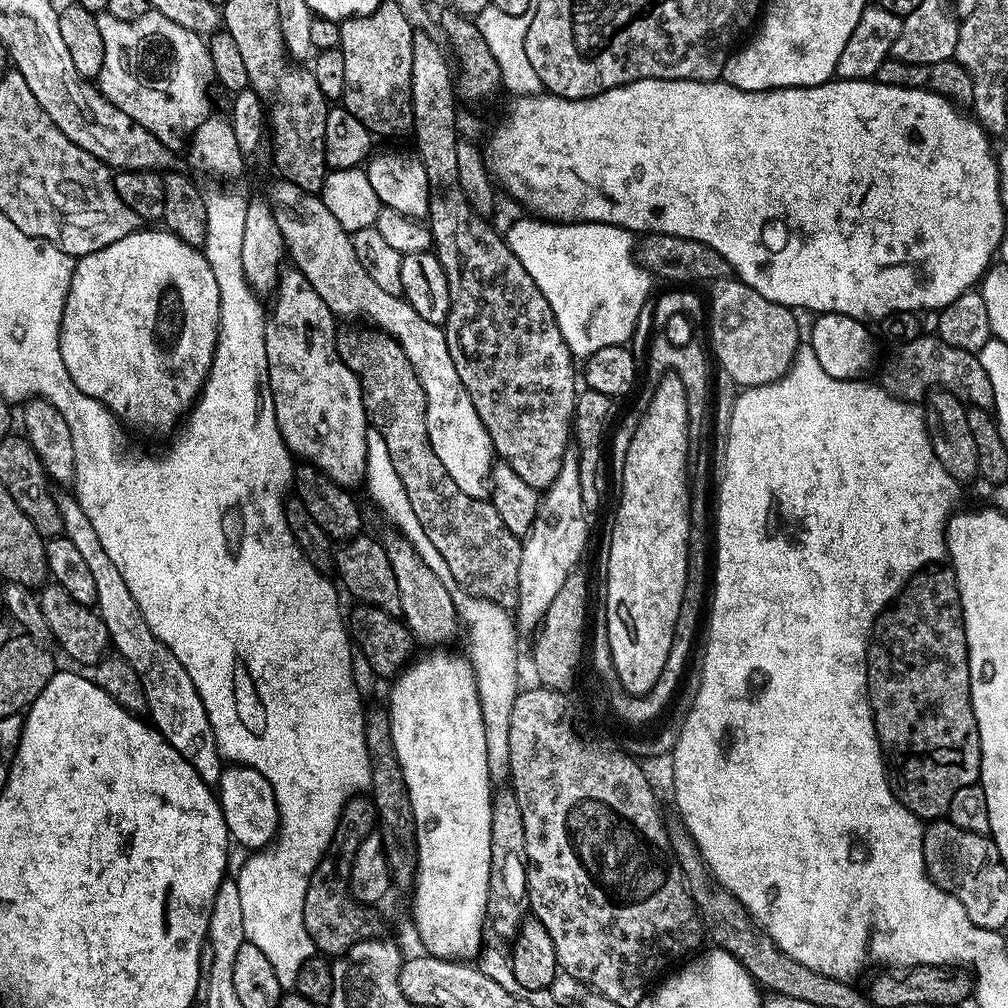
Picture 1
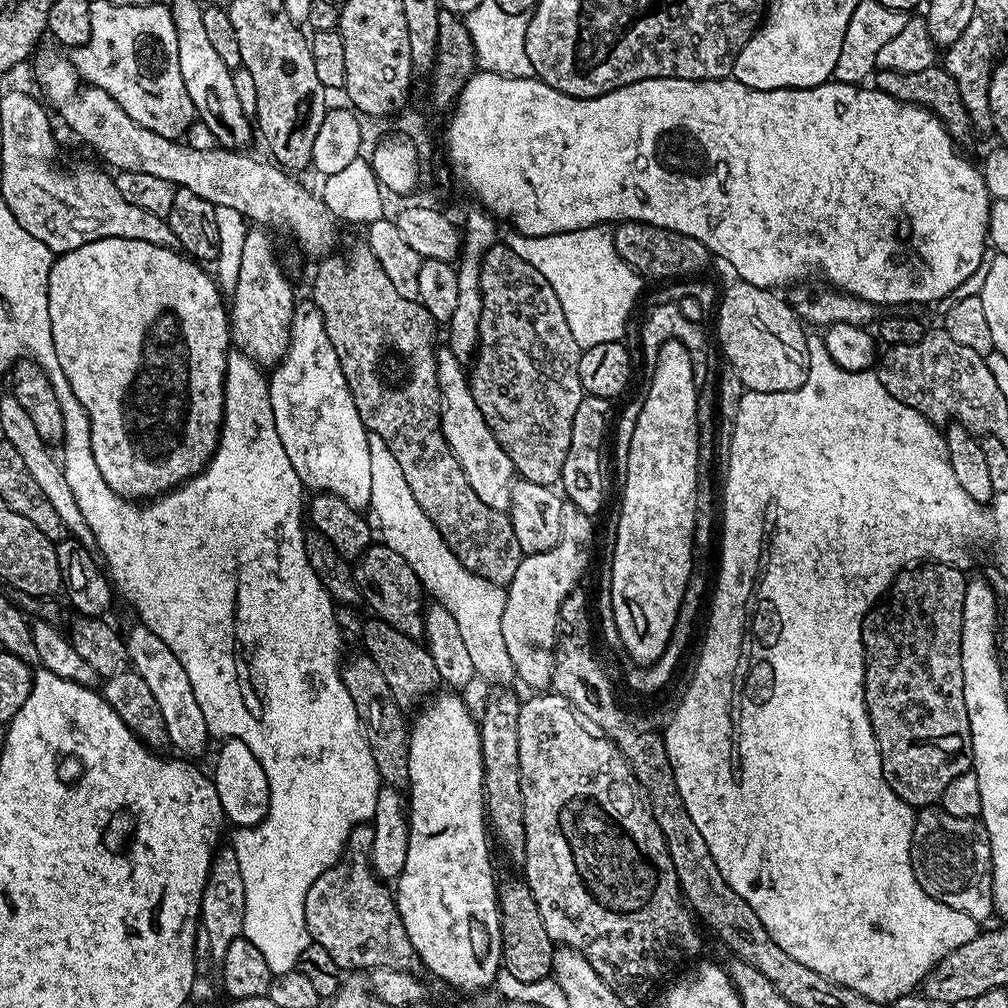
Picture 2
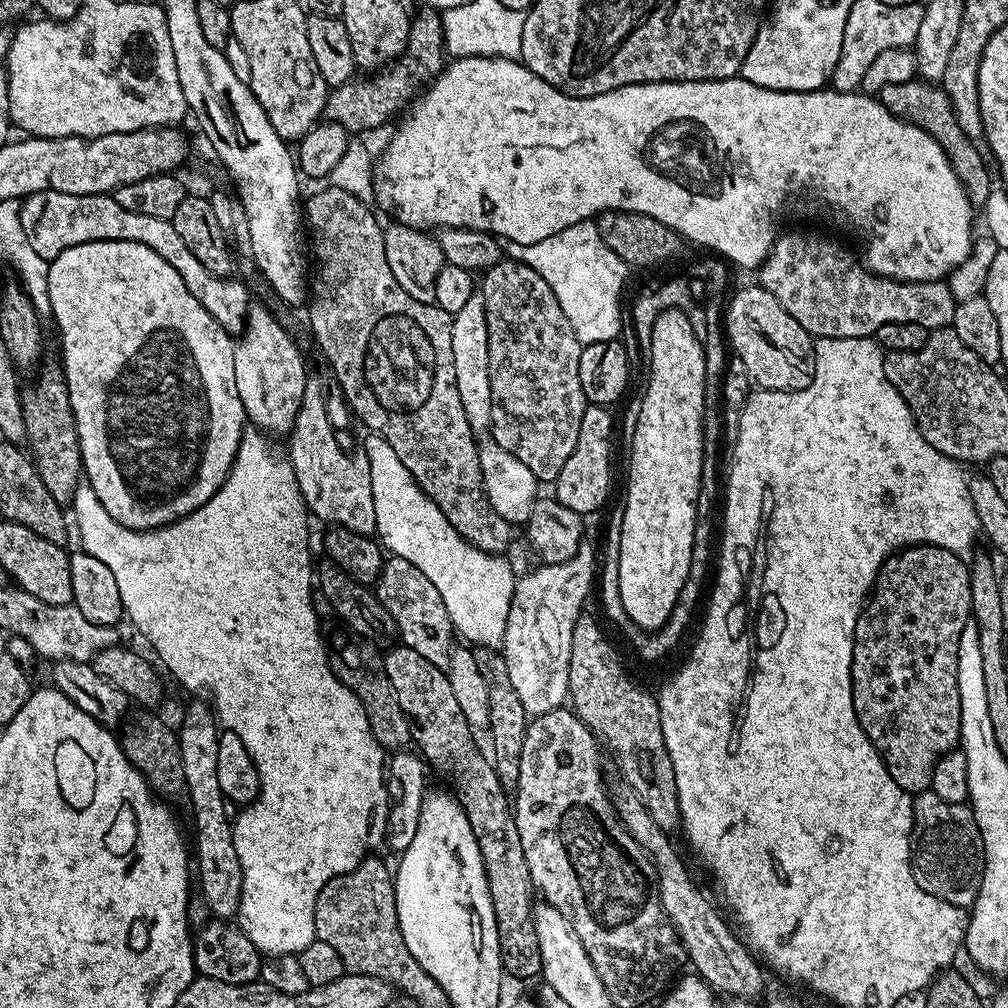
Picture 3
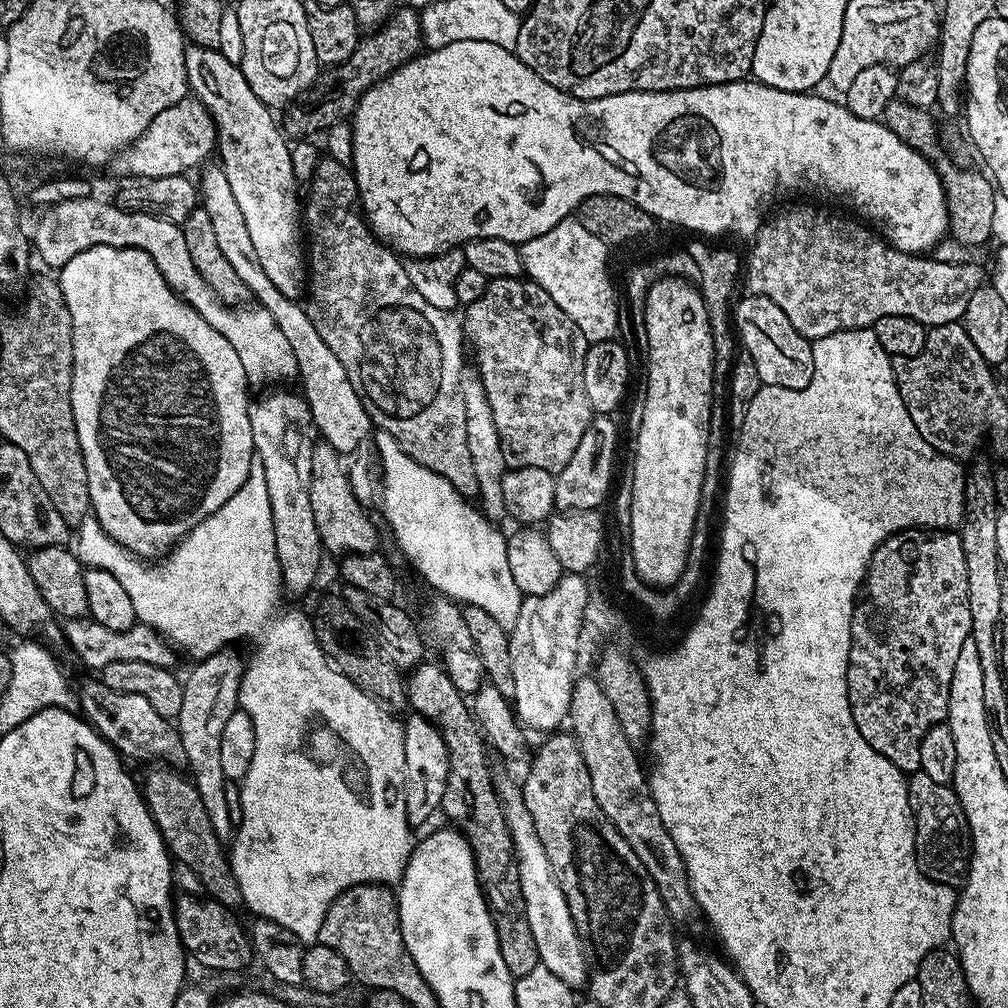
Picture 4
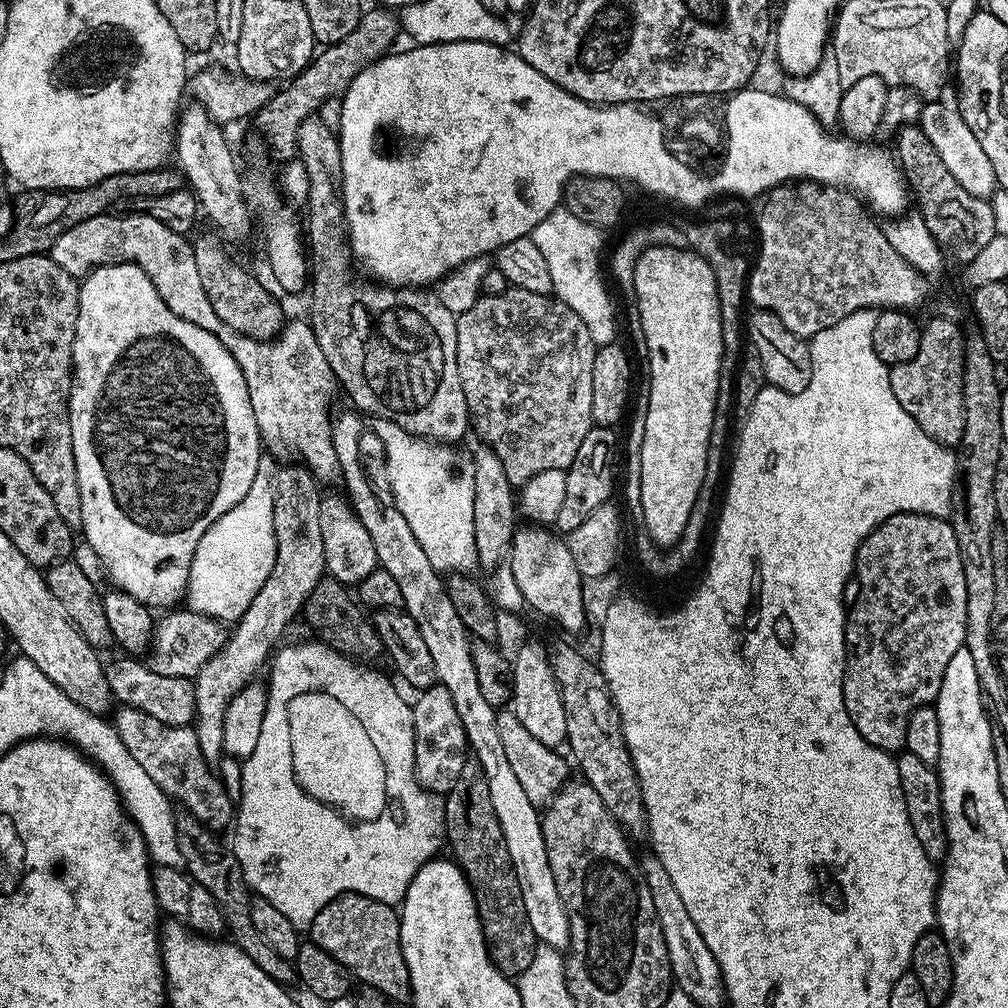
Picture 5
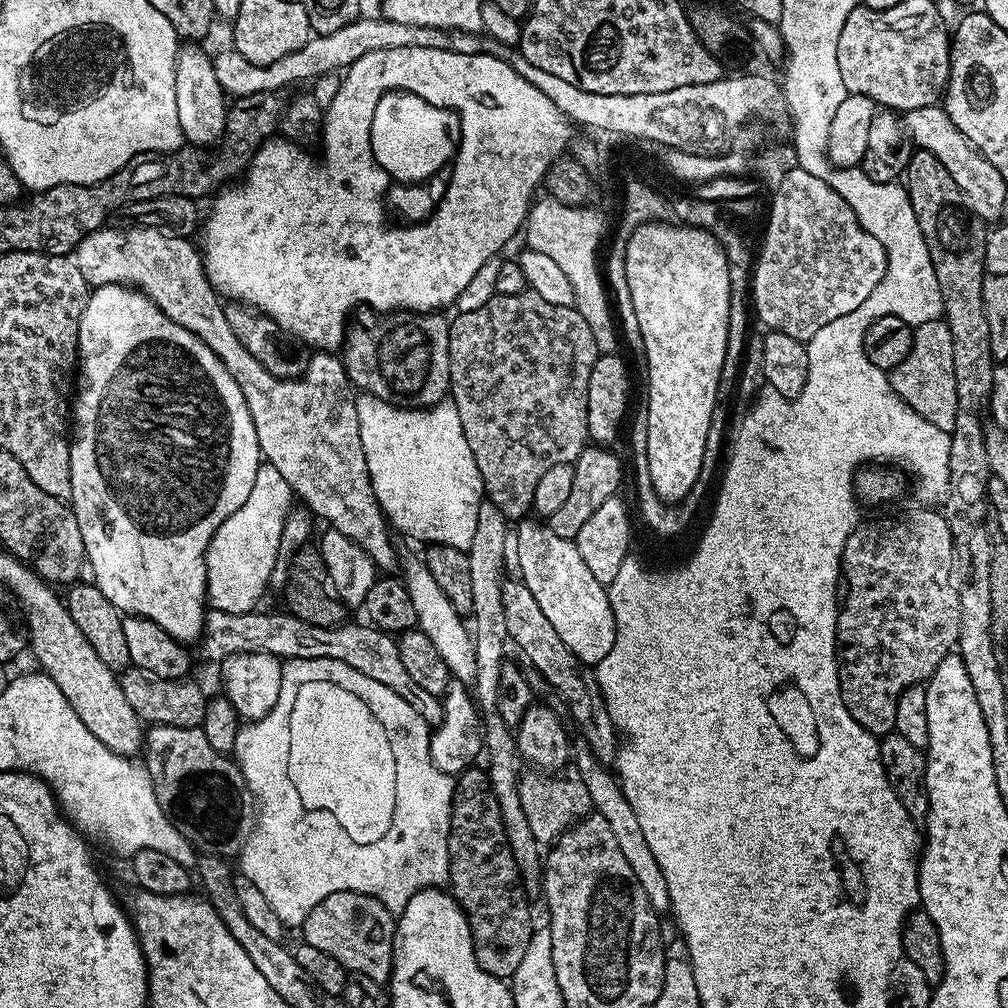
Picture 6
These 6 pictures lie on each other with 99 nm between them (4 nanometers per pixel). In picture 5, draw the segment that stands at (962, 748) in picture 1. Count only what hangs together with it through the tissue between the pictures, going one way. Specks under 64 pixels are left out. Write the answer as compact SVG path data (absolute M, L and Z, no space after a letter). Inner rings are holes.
M900 512L897 516L886 518L886 522L882 522L876 529L868 535L858 546L858 554L856 555L856 566L854 569L854 585L856 584L856 601L851 601L850 607L846 612L846 623L844 625L844 705L850 714L850 722L854 722L854 726L858 730L858 734L862 734L862 738L870 746L881 748L883 752L896 754L904 748L906 742L906 726L910 714L915 708L935 705L936 695L942 686L942 674L946 674L946 665L950 663L950 658L954 658L954 654L958 654L958 650L964 647L964 639L966 638L966 574L962 574L962 554L958 550L958 538L954 534L951 523L942 516L927 516L926 514L918 514L917 512Z

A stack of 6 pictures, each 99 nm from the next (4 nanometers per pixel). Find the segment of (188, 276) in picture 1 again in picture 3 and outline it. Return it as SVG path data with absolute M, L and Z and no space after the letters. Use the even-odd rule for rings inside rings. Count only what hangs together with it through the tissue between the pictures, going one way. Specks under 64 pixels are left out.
M99 240L62 250L48 266L48 293L52 307L51 319L56 320L56 328L60 331L64 380L68 384L70 406L76 415L82 472L94 494L98 494L98 502L106 506L106 514L110 514L110 518L122 526L145 532L151 528L160 528L163 524L172 524L198 510L198 506L210 502L210 498L214 498L228 477L232 463L236 461L240 440L246 431L242 398L238 398L238 382L234 382L236 346L233 337L213 318L210 310L206 310L206 306L202 306L202 302L190 294L186 282L182 282L182 274L178 274L178 270L166 262L166 258L154 254L150 246L142 246L133 240Z

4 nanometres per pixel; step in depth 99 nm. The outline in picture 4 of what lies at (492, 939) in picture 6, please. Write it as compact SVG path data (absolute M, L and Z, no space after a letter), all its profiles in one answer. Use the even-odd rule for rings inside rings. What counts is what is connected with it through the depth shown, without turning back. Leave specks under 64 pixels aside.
M421 662L411 669L406 680L406 704L409 709L412 707L413 713L431 720L432 725L442 734L442 742L446 742L448 781L442 812L448 815L447 823L461 832L470 846L476 863L476 877L480 889L484 891L484 900L498 934L502 962L506 962L506 970L510 970L512 977L517 978L530 973L541 962L538 946L534 946L530 922L526 922L522 882L518 882L516 851L496 793L494 771L488 765L488 754L484 750L486 741L472 716L465 693L457 690L454 682L450 682L448 673L439 663L428 663Z

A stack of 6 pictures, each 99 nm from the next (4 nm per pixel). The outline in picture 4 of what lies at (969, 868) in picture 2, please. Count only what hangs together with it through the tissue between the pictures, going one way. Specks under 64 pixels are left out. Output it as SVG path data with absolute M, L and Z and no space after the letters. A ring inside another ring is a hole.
M922 771L911 773L907 777L910 810L916 827L916 860L920 863L920 870L926 878L936 884L963 885L964 877L968 874L968 861L972 850L972 835L970 826L966 822L966 814L962 810L962 802L958 802L956 789L951 784L933 782Z

